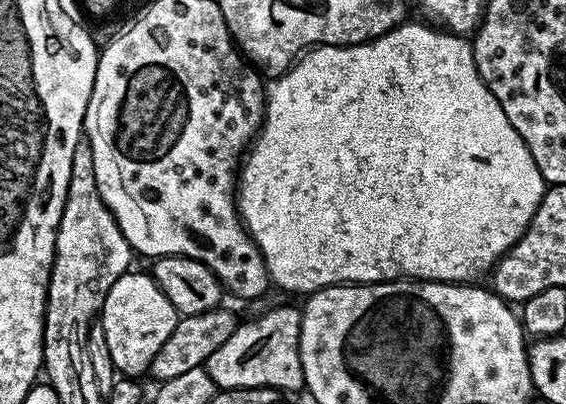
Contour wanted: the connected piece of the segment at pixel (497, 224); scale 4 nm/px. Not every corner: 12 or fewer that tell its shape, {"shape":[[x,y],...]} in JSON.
{"shape":[[404,21],[266,84],[237,176],[300,297],[466,284],[541,169]]}

